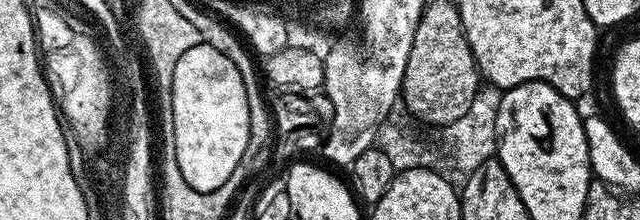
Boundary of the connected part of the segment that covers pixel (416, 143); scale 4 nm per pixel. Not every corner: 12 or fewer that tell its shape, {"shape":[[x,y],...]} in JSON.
{"shape":[[480,86],[469,110],[427,139],[380,122],[396,172],[476,171],[496,154],[503,91]]}

